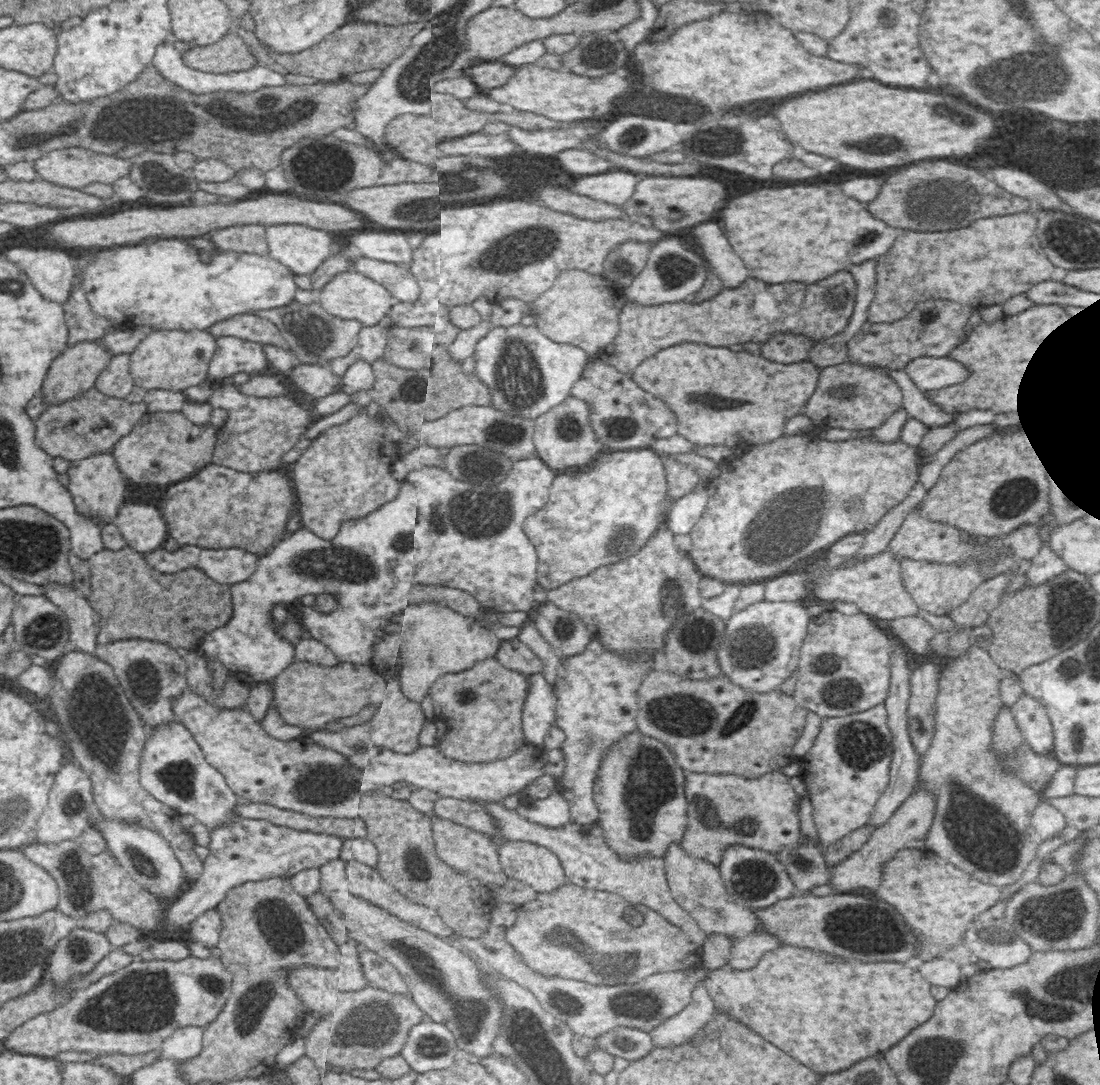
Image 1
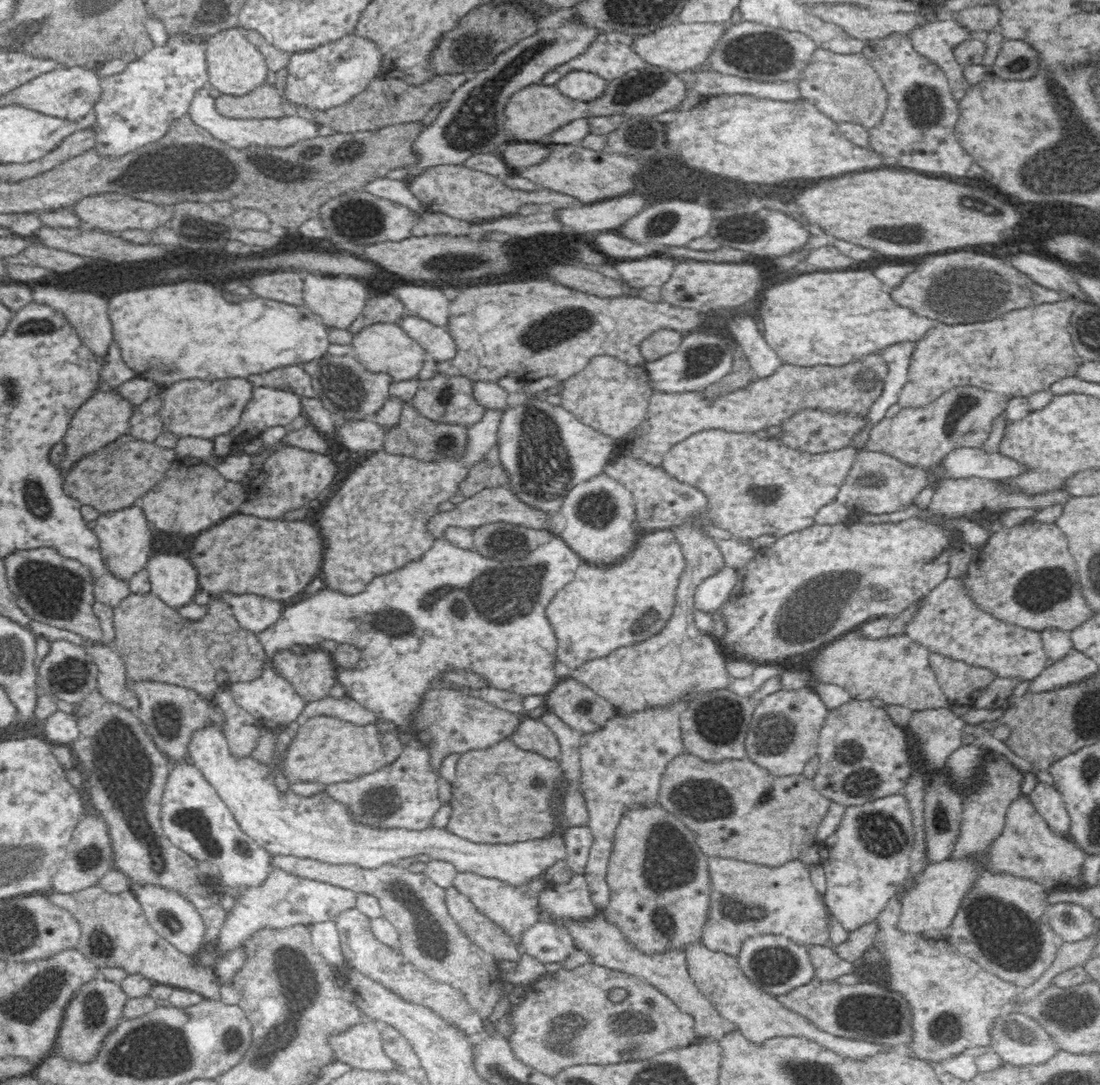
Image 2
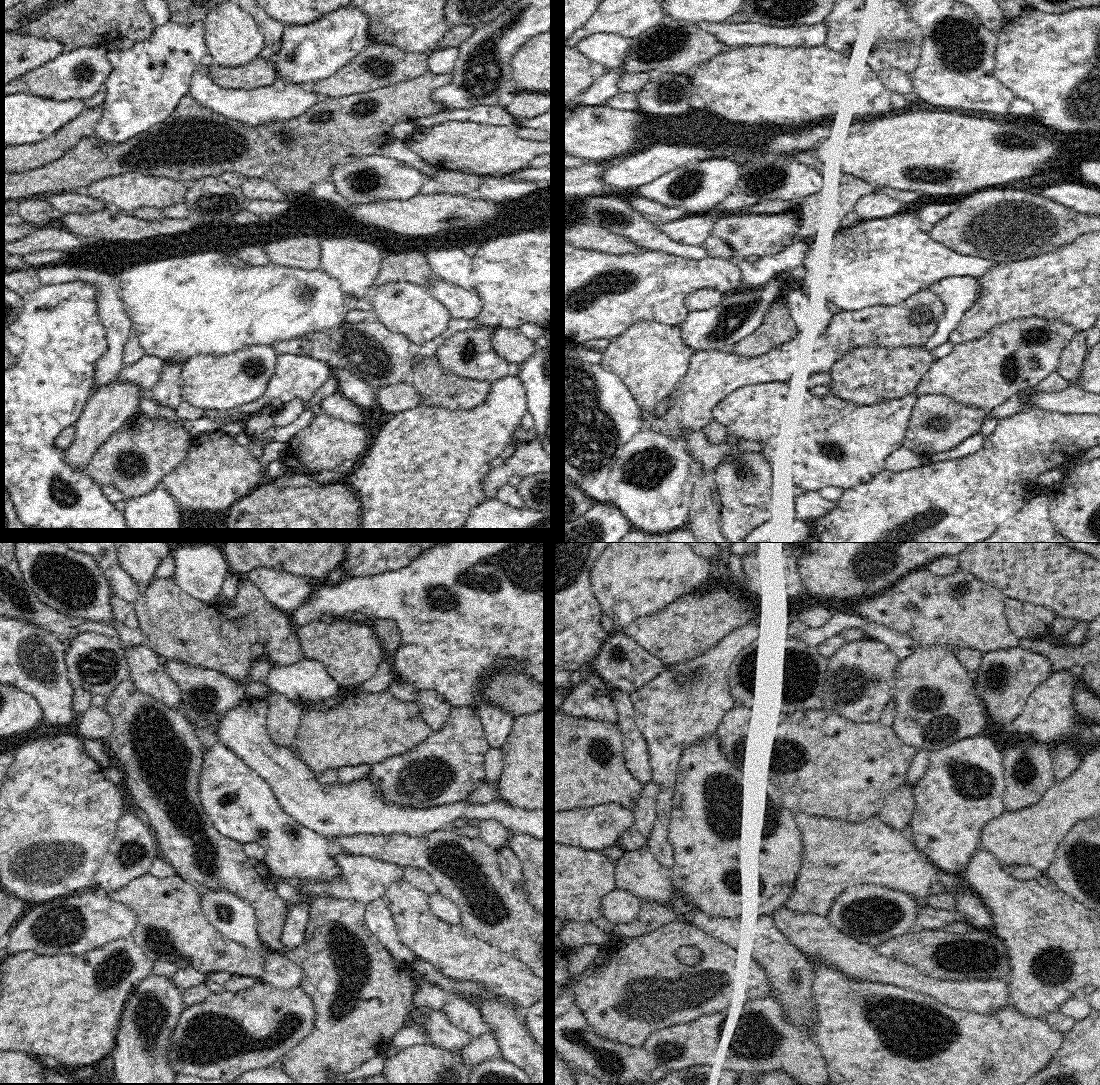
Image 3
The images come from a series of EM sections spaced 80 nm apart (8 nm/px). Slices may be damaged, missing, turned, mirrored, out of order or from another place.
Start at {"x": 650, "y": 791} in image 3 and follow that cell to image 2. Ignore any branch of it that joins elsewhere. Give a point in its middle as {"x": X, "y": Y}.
{"x": 579, "y": 840}

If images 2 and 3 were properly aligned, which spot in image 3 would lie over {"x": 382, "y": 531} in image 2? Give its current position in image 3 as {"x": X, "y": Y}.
{"x": 418, "y": 491}

